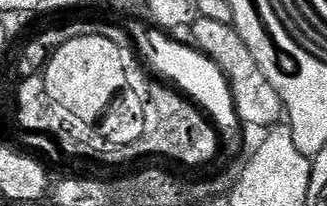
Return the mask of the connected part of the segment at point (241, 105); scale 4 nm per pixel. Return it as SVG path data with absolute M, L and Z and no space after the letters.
M197 17L191 23L189 34L192 39L190 42L221 69L221 73L227 79L235 108L243 123L248 122L272 128L284 118L283 102L277 89L273 89L273 85L269 85L269 77L265 77L265 73L261 73L261 65L257 65L257 61L253 61L253 53L249 53L249 49L243 44L232 24Z

